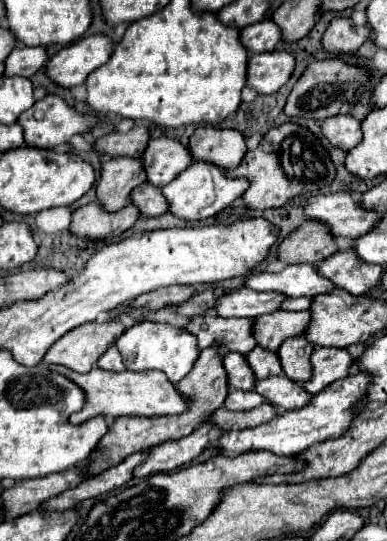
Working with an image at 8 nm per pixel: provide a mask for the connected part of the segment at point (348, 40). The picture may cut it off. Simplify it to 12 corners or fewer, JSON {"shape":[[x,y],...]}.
{"shape":[[335,17],[323,47],[331,55],[355,53],[369,37],[347,17]]}

